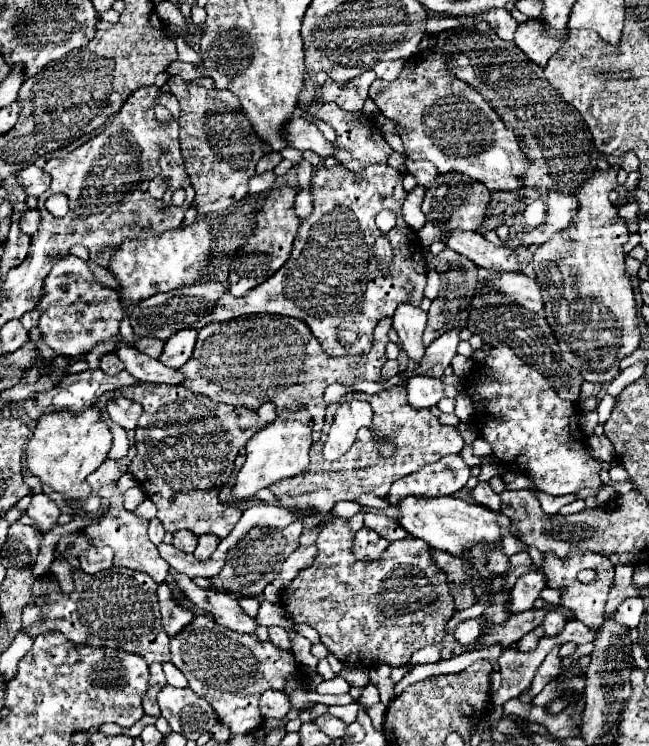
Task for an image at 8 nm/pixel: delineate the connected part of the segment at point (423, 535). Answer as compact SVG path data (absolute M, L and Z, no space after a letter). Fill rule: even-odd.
M406 496L398 504L398 516L396 520L400 526L412 534L414 538L420 538L428 542L436 550L444 550L452 556L464 556L476 540L486 540L488 544L498 544L500 548L500 530L510 528L510 520L502 516L502 512L490 512L488 508L482 508L478 504L470 504L466 500L444 496L444 498L418 498L418 496Z

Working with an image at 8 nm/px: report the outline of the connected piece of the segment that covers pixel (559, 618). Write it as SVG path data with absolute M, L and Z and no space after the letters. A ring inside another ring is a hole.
M548 612L548 616L544 618L544 632L546 632L546 636L556 636L556 634L560 634L562 630L564 630L564 624L566 624L566 618L562 616L562 614L558 614L558 612Z

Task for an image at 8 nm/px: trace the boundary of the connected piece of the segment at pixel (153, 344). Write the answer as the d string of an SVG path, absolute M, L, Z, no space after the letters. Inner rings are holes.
M146 336L146 338L136 340L136 342L134 342L134 348L136 348L138 352L142 352L142 354L148 354L150 358L158 358L158 356L162 354L162 344L164 344L162 340Z

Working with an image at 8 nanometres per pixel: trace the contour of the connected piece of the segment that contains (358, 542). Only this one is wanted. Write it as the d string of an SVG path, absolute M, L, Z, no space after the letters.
M362 528L356 532L356 540L354 540L354 556L358 556L358 560L370 562L376 560L388 546L390 542L382 536L378 536L372 528Z

